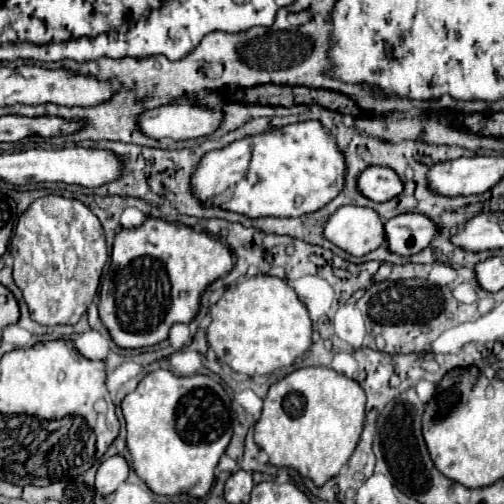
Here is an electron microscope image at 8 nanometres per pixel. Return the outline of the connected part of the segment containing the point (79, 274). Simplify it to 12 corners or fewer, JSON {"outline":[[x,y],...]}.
{"outline":[[41,196],[11,236],[31,318],[75,324],[109,258],[83,202]]}

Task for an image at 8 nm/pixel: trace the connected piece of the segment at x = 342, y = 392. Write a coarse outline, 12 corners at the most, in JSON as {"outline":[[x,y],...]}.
{"outline":[[333,368],[271,384],[255,442],[321,486],[353,454],[365,394]]}

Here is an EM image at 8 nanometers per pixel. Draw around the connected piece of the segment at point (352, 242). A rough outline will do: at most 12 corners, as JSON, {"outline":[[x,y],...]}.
{"outline":[[339,208],[325,238],[353,256],[387,242],[381,216]]}

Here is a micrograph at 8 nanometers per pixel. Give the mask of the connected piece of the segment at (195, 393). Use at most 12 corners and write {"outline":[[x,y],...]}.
{"outline":[[149,372],[121,402],[132,469],[203,498],[231,440],[205,374]]}

